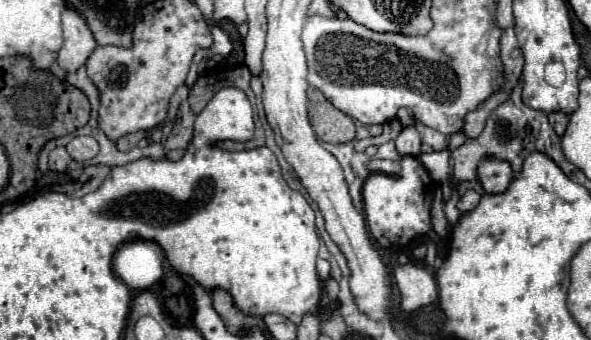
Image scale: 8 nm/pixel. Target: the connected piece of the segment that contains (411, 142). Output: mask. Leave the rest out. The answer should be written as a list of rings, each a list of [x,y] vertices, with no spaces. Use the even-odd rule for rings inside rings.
[[[404,126],[396,138],[396,148],[402,156],[418,156],[420,154],[420,134],[414,126]]]

